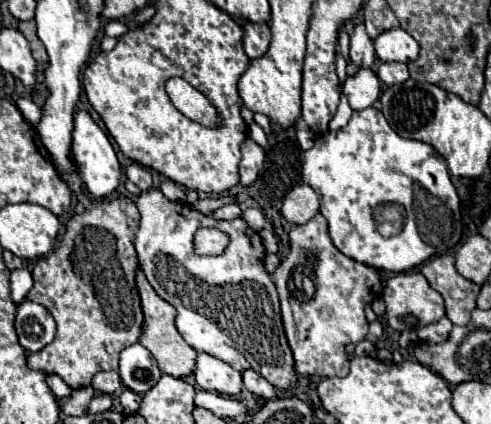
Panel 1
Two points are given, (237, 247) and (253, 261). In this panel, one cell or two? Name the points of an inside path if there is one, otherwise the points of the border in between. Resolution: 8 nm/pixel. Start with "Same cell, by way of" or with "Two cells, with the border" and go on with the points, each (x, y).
Same cell, by way of (247, 251)

